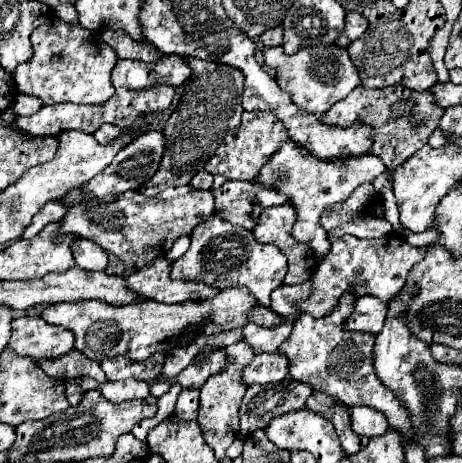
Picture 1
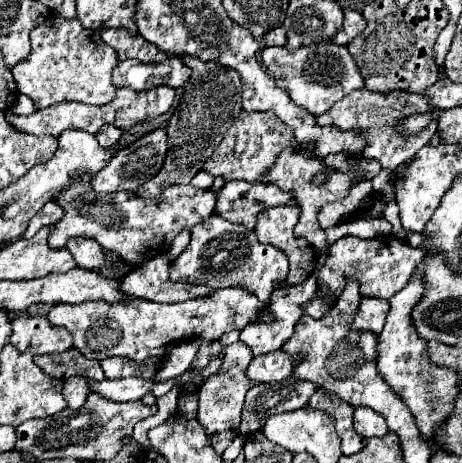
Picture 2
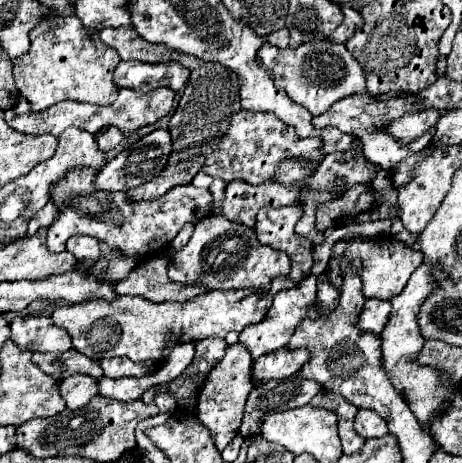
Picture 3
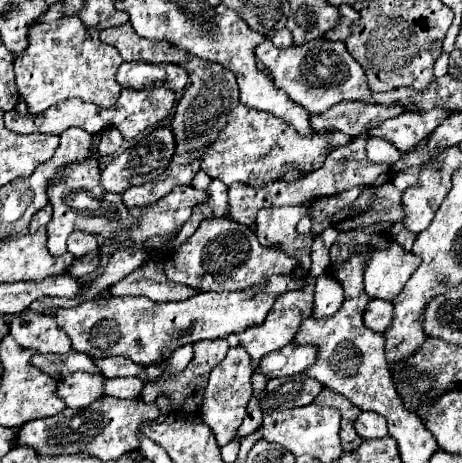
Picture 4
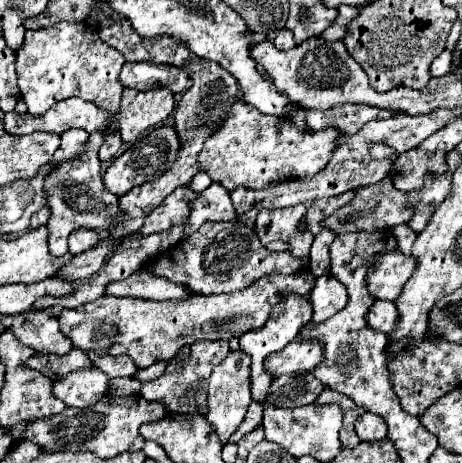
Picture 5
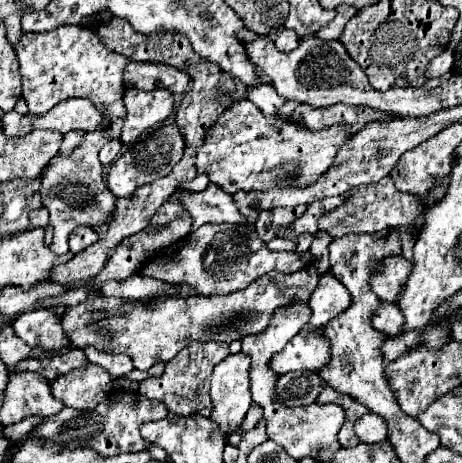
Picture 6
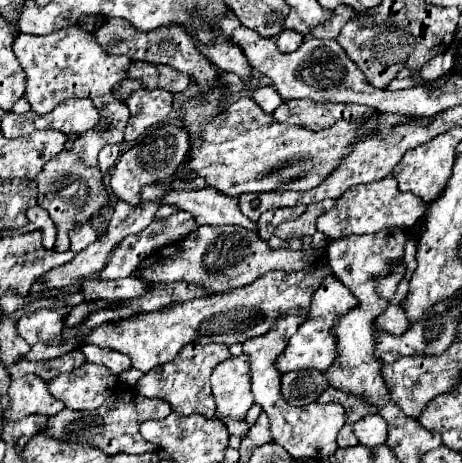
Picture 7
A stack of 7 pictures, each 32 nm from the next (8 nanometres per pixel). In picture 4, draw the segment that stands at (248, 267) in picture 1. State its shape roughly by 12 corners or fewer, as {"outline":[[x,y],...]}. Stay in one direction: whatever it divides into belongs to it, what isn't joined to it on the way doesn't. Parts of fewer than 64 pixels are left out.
{"outline":[[206,220],[160,260],[200,292],[246,290],[292,274],[252,228]]}

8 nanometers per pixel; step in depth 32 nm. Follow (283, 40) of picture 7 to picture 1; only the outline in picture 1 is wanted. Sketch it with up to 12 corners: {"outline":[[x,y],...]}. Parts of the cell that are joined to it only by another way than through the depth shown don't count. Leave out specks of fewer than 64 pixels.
{"outline":[[282,26],[260,36],[266,48],[282,46]]}

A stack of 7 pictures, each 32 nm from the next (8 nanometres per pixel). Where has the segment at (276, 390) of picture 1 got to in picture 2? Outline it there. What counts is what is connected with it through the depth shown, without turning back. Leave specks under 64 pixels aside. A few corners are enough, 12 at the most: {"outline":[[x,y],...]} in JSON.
{"outline":[[314,382],[252,386],[240,436],[258,432],[270,414],[304,408]]}

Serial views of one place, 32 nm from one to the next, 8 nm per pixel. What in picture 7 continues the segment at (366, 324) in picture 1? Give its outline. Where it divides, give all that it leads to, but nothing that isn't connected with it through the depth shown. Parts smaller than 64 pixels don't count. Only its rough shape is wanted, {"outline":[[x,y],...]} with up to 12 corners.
{"outline":[[390,304],[376,318],[376,326],[402,336],[410,322],[402,306]]}

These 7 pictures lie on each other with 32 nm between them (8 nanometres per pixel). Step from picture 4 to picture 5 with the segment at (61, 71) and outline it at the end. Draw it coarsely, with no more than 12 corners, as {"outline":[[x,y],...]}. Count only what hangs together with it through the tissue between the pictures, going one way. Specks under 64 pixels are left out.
{"outline":[[92,26],[28,30],[28,112],[78,96],[120,112],[124,56]]}

